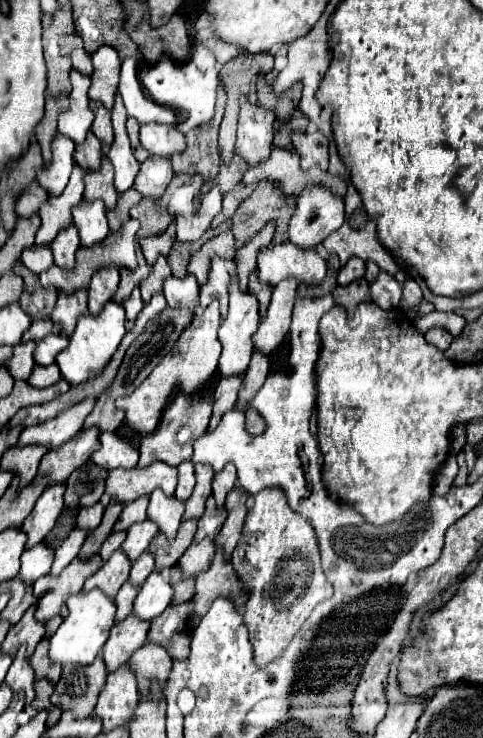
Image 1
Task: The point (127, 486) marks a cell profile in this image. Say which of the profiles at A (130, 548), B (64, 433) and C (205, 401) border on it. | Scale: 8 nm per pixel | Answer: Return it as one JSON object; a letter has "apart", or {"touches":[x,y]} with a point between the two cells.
{"A":"apart","B":"apart","C":{"touches":[156,460]}}

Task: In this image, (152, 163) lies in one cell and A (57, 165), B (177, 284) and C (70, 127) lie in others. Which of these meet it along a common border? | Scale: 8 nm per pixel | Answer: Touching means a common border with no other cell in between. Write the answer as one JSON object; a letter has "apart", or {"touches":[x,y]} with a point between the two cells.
{"A":"apart","B":"apart","C":"apart"}

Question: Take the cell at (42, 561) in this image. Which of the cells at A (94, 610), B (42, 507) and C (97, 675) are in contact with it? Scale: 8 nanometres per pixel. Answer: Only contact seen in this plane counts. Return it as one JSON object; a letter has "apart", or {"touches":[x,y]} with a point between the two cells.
{"A":"apart","B":{"touches":[35,545]},"C":"apart"}

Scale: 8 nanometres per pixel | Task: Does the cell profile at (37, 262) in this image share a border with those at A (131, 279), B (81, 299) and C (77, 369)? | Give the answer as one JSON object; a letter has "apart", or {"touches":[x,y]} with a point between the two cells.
{"A":"apart","B":"apart","C":"apart"}

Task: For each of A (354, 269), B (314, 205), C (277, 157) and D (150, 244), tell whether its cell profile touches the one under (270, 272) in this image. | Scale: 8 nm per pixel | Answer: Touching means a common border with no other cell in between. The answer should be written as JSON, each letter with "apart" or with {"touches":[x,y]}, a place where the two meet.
{"A":"apart","B":{"touches":[299,246]},"C":"apart","D":"apart"}

